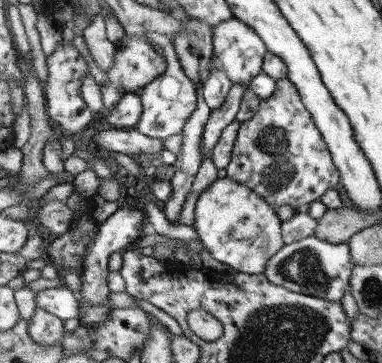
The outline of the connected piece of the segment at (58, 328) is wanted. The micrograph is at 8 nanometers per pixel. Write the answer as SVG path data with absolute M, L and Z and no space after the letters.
M36 306L34 314L29 320L32 337L42 344L63 342L64 322L56 314L46 311L44 307Z

